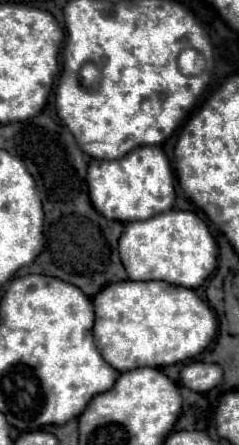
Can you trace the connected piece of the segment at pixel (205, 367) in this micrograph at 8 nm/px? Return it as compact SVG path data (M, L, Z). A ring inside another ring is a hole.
M192 361L184 365L180 371L180 383L198 393L206 393L214 389L216 385L220 385L220 381L222 381L222 369L214 363Z

